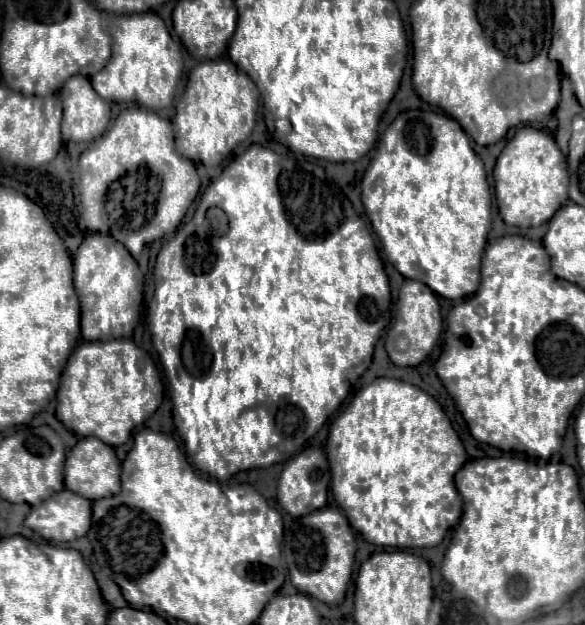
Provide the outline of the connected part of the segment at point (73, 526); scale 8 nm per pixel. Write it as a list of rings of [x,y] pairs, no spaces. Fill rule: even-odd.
[[[61,490],[33,508],[25,518],[25,526],[47,540],[71,542],[85,536],[91,526],[91,500],[71,494],[71,490]]]

